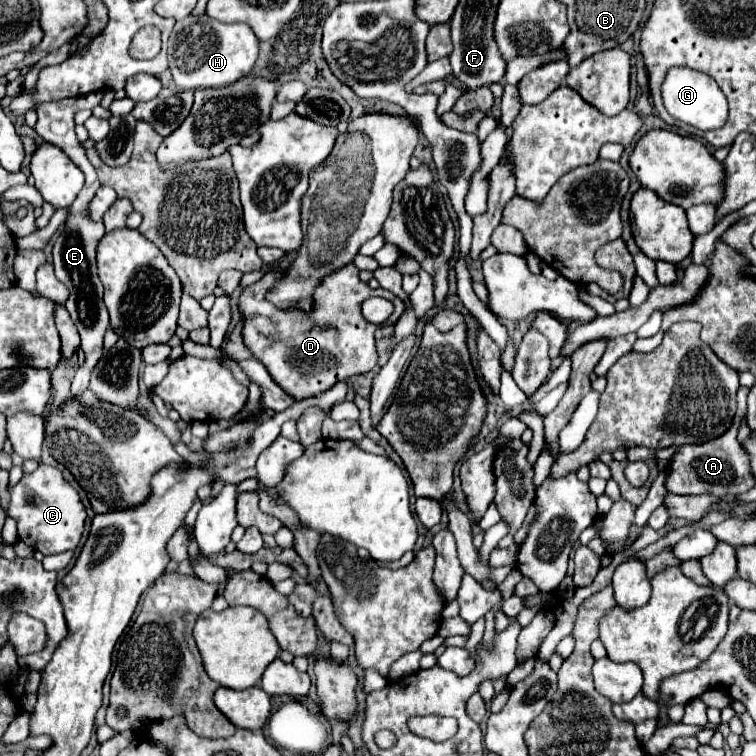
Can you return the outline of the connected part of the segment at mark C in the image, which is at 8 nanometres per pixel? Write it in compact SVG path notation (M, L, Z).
M40 463L40 467L34 473L24 475L14 487L8 489L8 493L10 503L6 513L18 523L20 541L34 547L42 555L76 549L84 531L86 509L76 489L64 479L64 475L56 467Z

